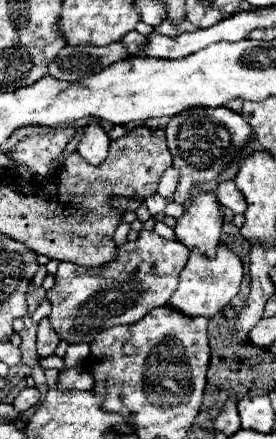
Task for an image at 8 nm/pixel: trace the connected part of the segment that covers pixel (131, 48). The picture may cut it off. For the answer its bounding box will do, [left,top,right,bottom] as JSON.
[120,30,146,56]

